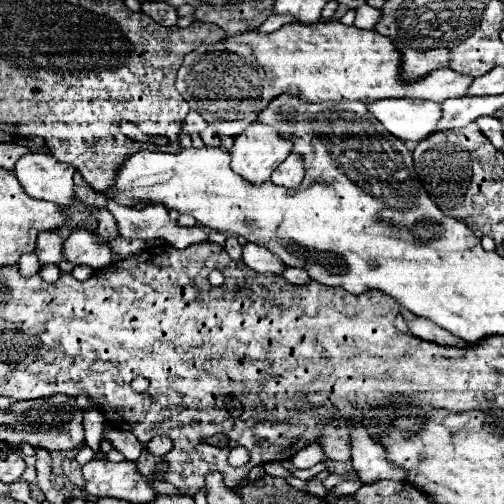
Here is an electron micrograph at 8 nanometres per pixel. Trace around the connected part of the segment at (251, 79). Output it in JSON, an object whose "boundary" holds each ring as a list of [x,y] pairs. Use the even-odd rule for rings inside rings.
{"boundary":[[[316,22],[316,24],[284,24],[280,30],[272,34],[260,32],[244,32],[238,36],[224,38],[214,46],[200,46],[198,50],[186,54],[178,76],[176,88],[184,100],[216,100],[216,98],[236,98],[236,100],[252,100],[254,114],[266,108],[266,104],[288,92],[298,94],[304,102],[346,102],[358,100],[364,104],[372,104],[374,100],[384,98],[426,98],[434,102],[444,102],[448,98],[460,98],[466,94],[468,86],[474,78],[454,72],[452,68],[440,68],[430,72],[418,82],[404,82],[402,80],[402,54],[394,48],[392,40],[374,32],[374,30],[360,30],[356,26],[344,26],[342,22]]]}

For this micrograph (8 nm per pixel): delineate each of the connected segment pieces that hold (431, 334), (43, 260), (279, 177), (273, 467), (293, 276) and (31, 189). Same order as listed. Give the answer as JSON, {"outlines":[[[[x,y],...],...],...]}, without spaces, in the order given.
{"outlines":[[[[418,318],[418,320],[410,322],[408,328],[410,328],[410,332],[412,332],[414,336],[418,336],[418,338],[422,338],[422,340],[430,340],[430,342],[438,342],[438,344],[448,344],[448,346],[450,346],[450,344],[452,344],[452,346],[466,346],[466,342],[458,340],[454,334],[446,332],[444,328],[438,328],[438,326],[436,326],[434,322],[430,322],[430,320]]],[[[42,232],[36,242],[36,256],[40,264],[60,264],[62,256],[62,238],[58,232]]],[[[290,154],[272,174],[272,182],[276,186],[284,188],[296,188],[304,178],[304,168],[302,168],[302,158]]],[[[278,461],[267,462],[263,467],[266,470],[266,474],[270,474],[272,477],[290,478],[292,476],[286,468],[282,468],[281,462]]],[[[286,266],[286,272],[282,272],[282,278],[288,280],[290,284],[306,284],[306,282],[310,282],[310,276],[306,274],[306,270],[290,268],[290,266]]],[[[26,152],[14,166],[18,182],[32,198],[56,202],[64,208],[74,198],[74,172],[74,166],[58,162],[52,154],[44,152]]]]}

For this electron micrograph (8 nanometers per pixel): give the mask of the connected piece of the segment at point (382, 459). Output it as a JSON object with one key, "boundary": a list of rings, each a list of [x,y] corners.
{"boundary":[[[362,428],[352,430],[352,436],[352,466],[364,484],[382,478],[406,480],[406,470],[388,460],[388,452],[382,444],[376,444]]]}

